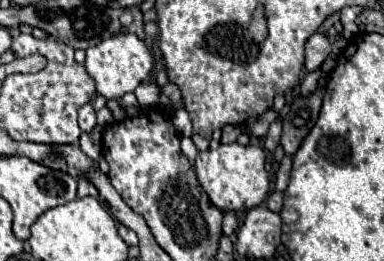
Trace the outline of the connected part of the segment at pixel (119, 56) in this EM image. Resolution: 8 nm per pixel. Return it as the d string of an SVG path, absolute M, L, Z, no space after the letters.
M125 32L125 34L111 36L93 48L87 48L85 68L93 76L93 80L97 84L97 92L101 96L105 96L107 100L111 100L111 98L119 98L127 92L135 92L135 88L149 76L149 72L153 68L153 58L141 38Z

